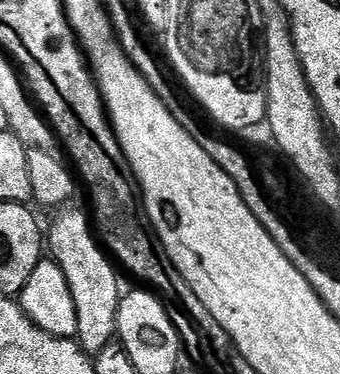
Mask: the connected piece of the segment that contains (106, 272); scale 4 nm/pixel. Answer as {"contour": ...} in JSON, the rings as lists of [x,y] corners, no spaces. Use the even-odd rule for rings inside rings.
{"contour":[[[68,209],[61,211],[66,213],[59,214],[53,226],[47,229],[47,249],[53,252],[50,253],[52,260],[56,261],[63,275],[67,275],[71,297],[75,300],[78,318],[75,339],[85,353],[96,355],[116,336],[118,305],[123,291],[119,289],[114,262],[95,236],[90,214],[86,210],[84,213],[81,209]]]}

